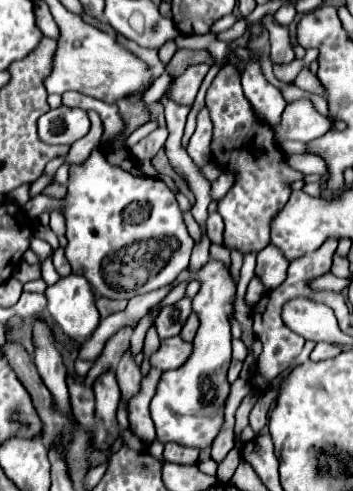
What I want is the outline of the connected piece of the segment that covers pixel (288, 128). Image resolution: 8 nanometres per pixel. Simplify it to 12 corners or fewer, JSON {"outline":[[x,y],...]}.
{"outline":[[308,100],[286,106],[274,136],[306,142],[330,128]]}

